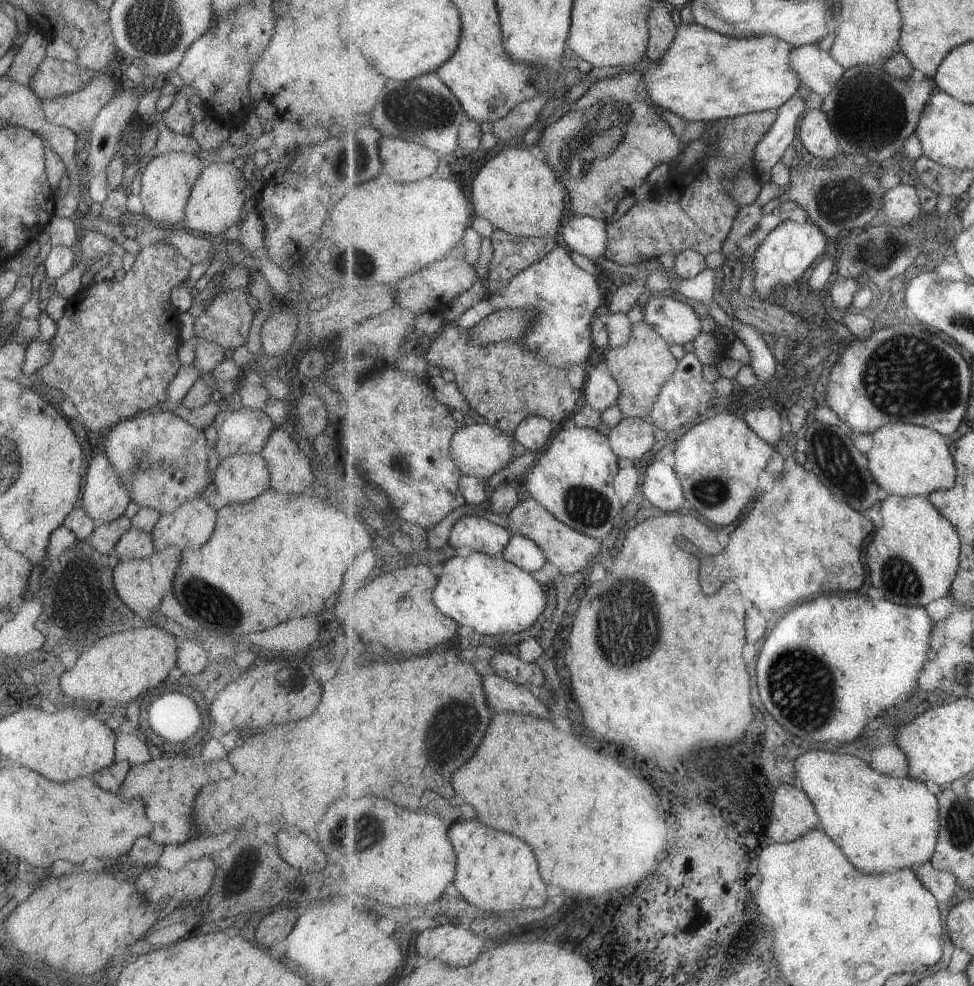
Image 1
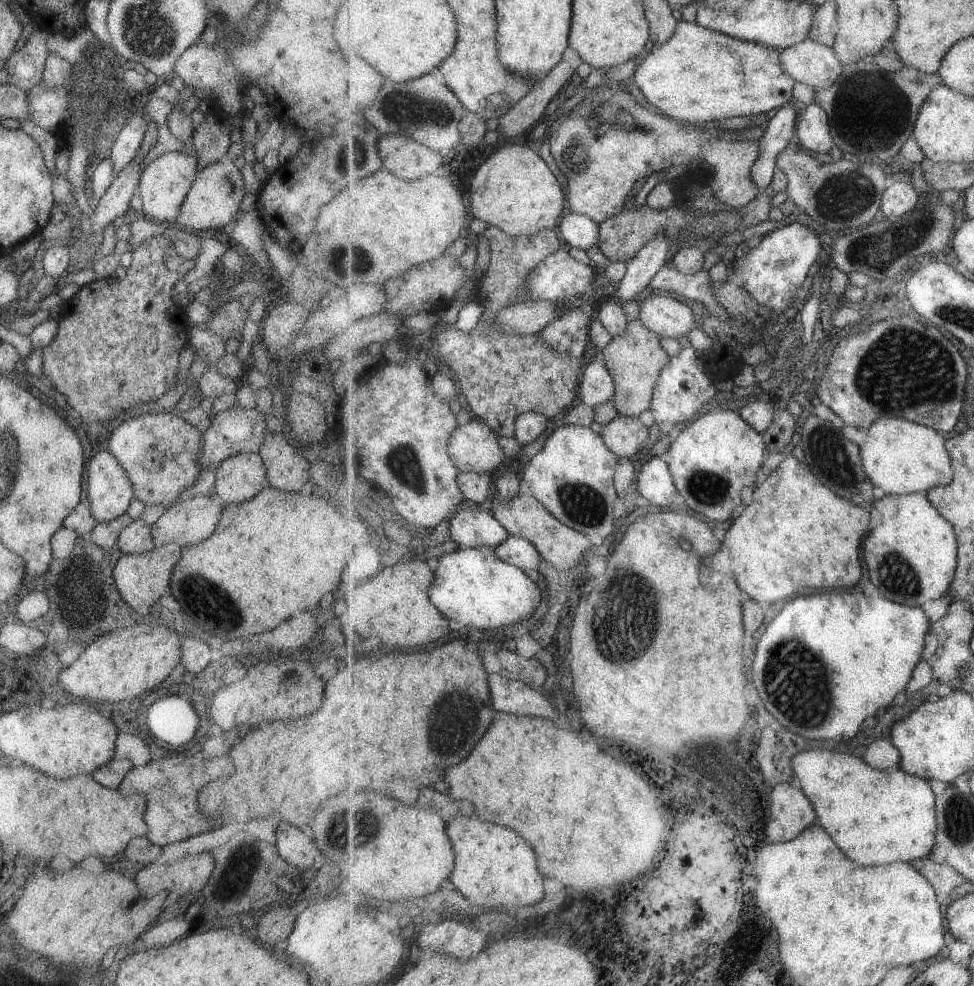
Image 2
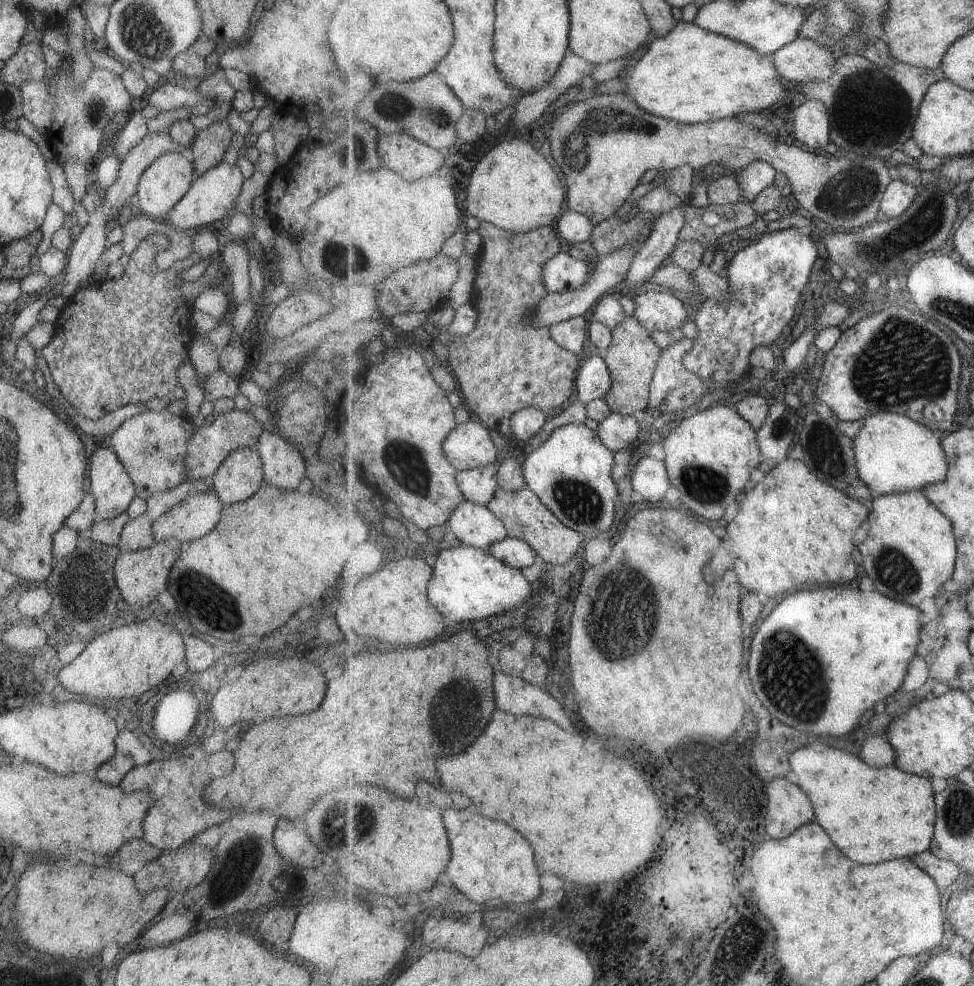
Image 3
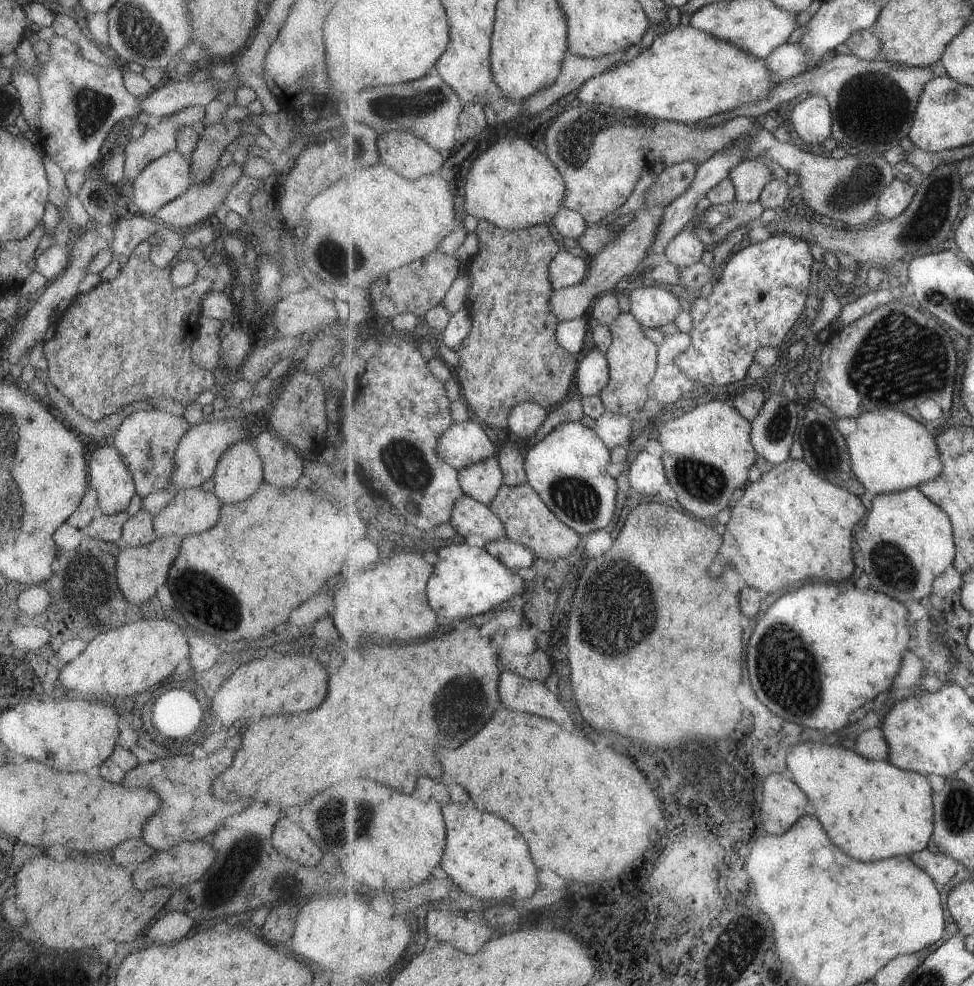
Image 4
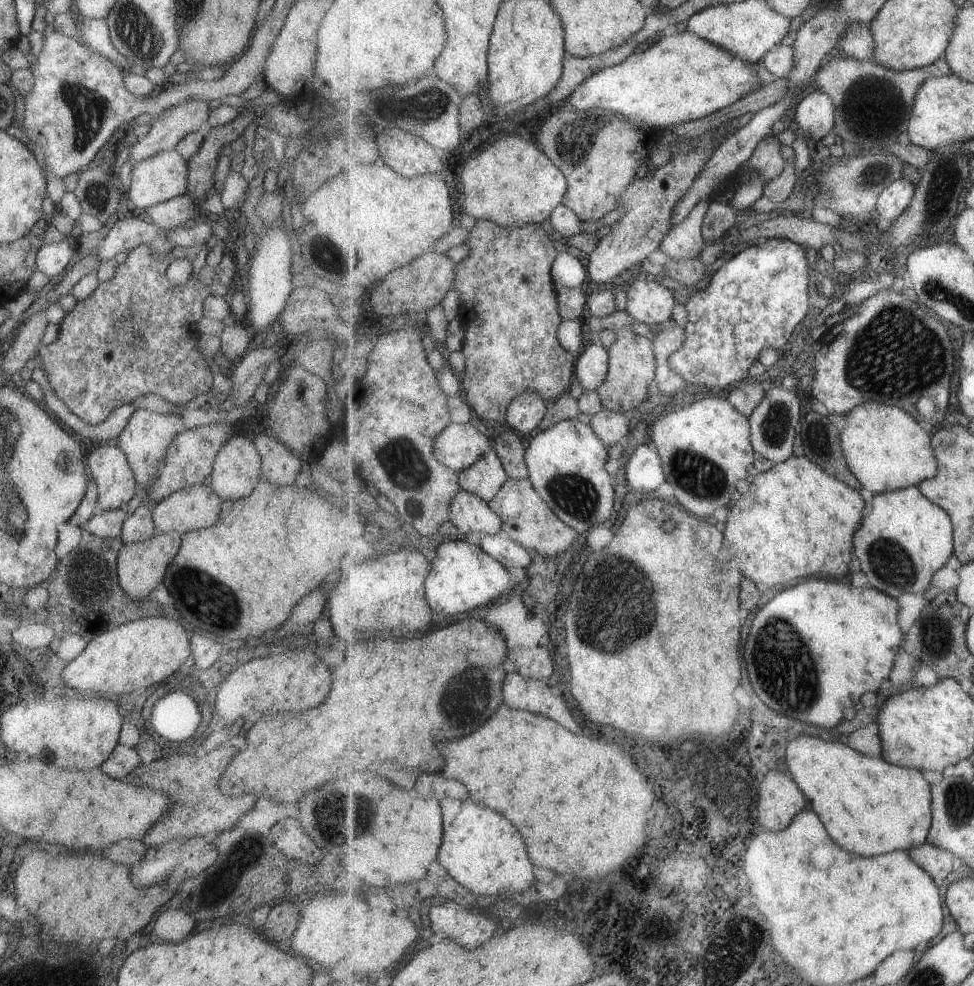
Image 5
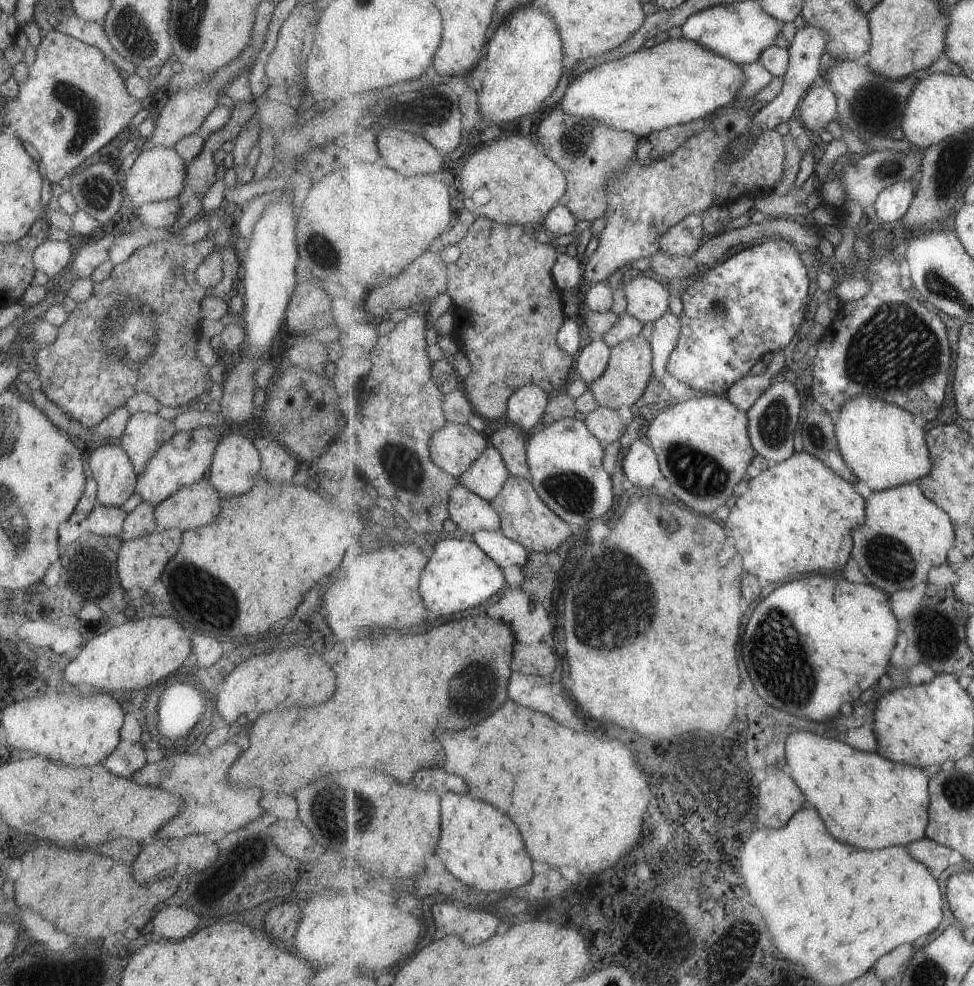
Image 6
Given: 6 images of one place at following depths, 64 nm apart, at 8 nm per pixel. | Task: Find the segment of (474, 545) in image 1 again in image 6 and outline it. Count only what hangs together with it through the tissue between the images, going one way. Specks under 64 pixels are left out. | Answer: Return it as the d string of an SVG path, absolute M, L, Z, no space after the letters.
M459 484L455 486L455 490L451 494L450 516L458 525L458 532L461 536L465 534L467 537L470 537L475 532L479 532L479 530L499 531L502 526L500 514L496 508L493 508L491 501L481 498L481 496L475 494L469 488Z

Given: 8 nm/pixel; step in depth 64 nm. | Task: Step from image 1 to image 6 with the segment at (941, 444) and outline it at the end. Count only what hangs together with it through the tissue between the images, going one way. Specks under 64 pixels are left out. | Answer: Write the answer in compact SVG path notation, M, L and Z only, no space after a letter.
M853 396L845 402L836 424L839 453L871 491L916 483L933 472L933 458L925 428L911 412L871 396Z

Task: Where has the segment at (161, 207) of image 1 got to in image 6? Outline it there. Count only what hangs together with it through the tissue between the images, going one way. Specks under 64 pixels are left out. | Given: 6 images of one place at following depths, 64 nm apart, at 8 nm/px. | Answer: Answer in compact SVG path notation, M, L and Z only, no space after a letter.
M151 146L140 152L129 171L124 175L121 186L131 205L141 206L148 202L166 201L179 196L183 190L186 167L173 147Z

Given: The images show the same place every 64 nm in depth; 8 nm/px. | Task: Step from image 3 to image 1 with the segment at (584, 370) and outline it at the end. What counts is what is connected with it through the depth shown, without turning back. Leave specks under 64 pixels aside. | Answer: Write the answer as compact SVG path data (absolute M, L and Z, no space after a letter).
M605 358L593 368L587 377L583 401L589 406L605 412L607 408L617 405L621 396L621 388L610 373Z

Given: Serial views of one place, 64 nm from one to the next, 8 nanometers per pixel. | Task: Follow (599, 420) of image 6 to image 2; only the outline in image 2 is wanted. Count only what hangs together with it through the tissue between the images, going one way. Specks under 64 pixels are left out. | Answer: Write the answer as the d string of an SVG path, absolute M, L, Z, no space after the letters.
M619 415L602 429L602 436L607 446L618 457L630 459L637 454L651 433L638 417Z

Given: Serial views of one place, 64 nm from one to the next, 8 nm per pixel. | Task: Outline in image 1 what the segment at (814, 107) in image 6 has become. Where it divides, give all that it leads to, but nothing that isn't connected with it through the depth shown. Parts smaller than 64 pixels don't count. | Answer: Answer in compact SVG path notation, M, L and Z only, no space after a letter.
M821 108L808 110L804 114L798 132L801 145L808 156L835 161L835 156L842 152L839 140L835 138L831 130L831 122L827 118L827 113Z

